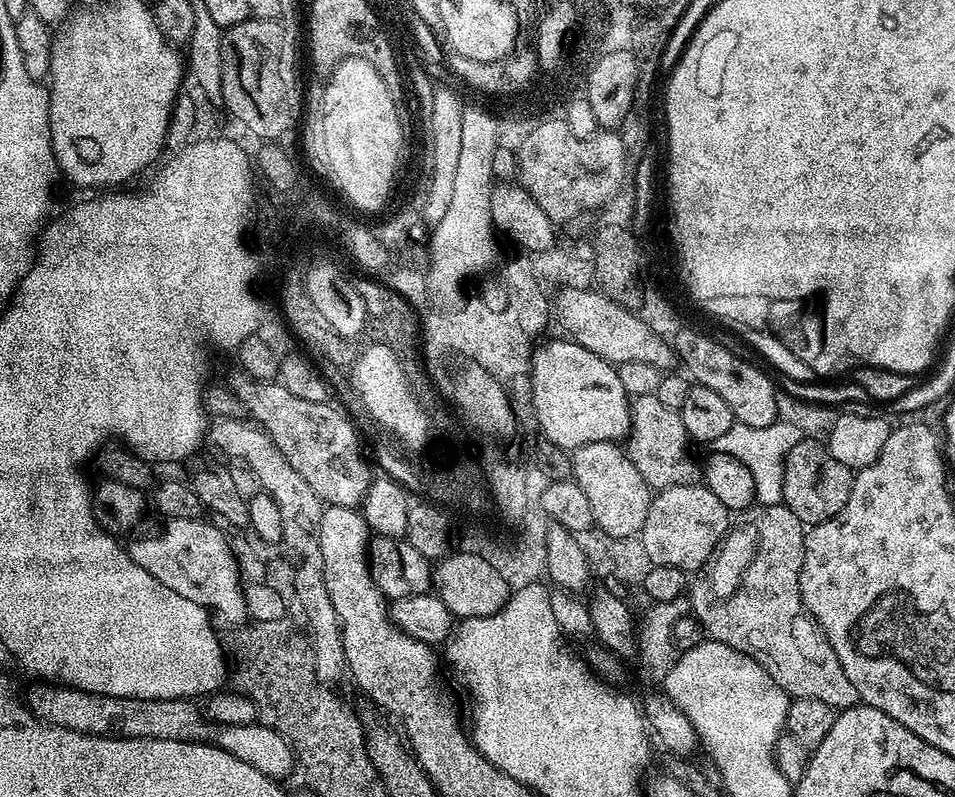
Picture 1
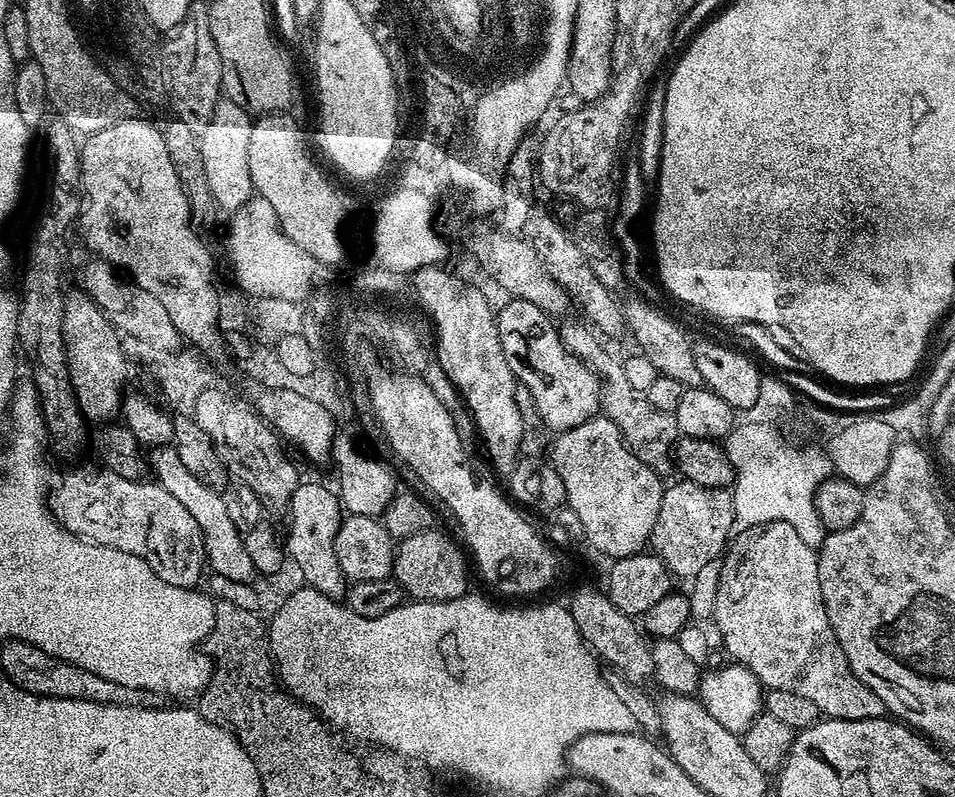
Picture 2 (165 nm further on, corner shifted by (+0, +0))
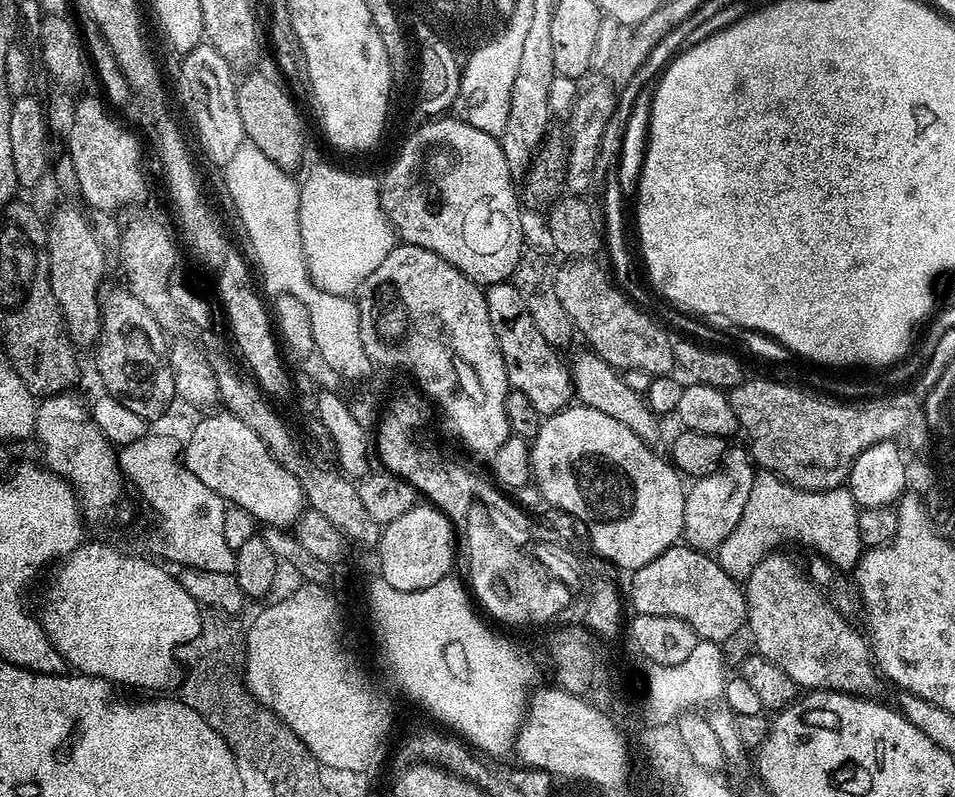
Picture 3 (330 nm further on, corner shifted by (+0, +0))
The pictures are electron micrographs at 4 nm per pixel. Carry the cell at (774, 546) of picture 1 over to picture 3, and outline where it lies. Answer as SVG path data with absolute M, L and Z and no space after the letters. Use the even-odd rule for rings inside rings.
M780 550L766 554L756 565L752 567L752 572L746 577L746 595L748 604L748 616L746 628L752 631L752 640L756 643L755 651L761 656L765 656L770 662L778 665L786 674L790 674L790 678L796 685L804 690L823 690L825 692L845 692L851 696L863 696L865 698L876 698L880 694L881 679L878 677L878 669L872 659L872 650L863 631L858 632L854 625L848 624L849 617L843 612L839 612L832 604L831 599L821 589L817 588L807 575L791 560L788 556L783 556Z

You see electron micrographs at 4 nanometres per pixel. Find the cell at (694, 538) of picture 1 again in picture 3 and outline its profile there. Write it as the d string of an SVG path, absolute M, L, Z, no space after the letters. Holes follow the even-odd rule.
M729 447L720 468L714 470L714 474L699 477L693 483L696 485L687 489L684 497L683 539L696 549L719 549L720 544L726 542L726 538L730 538L730 534L738 526L757 475L749 449Z

